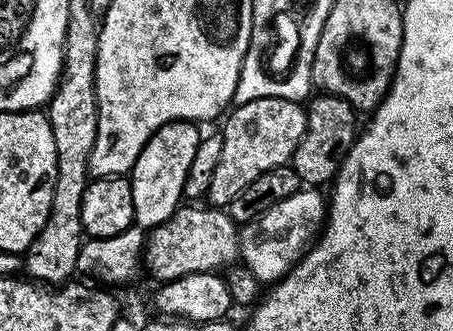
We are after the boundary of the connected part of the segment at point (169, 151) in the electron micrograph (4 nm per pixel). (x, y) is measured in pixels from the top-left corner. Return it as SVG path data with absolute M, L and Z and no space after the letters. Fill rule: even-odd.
M171 120L159 130L143 146L139 158L135 162L129 185L133 191L136 227L150 230L166 223L183 200L183 182L187 178L187 170L195 159L195 150L199 150L199 142L203 135L196 123L187 120Z

